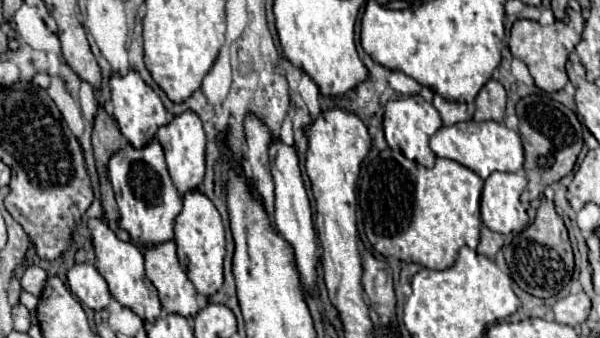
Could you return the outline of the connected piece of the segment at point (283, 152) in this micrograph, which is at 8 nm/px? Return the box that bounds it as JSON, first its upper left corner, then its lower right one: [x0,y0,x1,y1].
[268,138,318,290]

